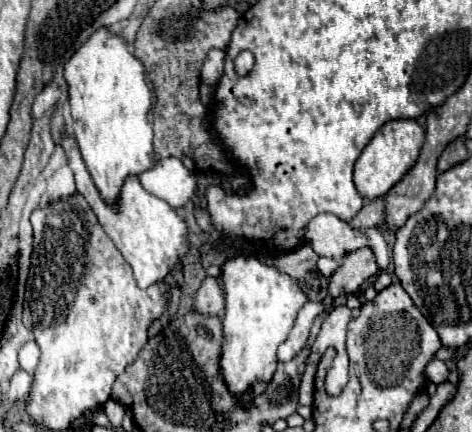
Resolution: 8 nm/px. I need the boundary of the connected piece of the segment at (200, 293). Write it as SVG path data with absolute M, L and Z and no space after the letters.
M207 276L201 282L201 286L195 294L193 310L201 312L201 314L213 314L213 316L225 314L225 296L223 296L223 290L219 286L219 278Z

